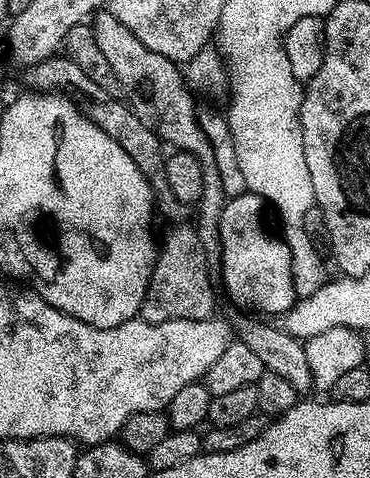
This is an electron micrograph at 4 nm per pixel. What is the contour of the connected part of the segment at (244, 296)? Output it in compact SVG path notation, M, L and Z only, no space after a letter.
M244 191L241 195L228 198L225 209L221 213L221 221L219 222L219 236L221 237L221 251L223 252L223 261L221 270L223 270L223 283L227 286L227 295L239 307L244 307L244 312L247 313L262 313L267 317L275 317L271 315L279 315L278 317L286 316L287 312L295 306L297 296L295 294L295 282L293 281L293 265L291 264L291 251L288 249L286 242L282 238L278 239L275 235L270 235L267 232L267 227L263 224L263 207L265 208L265 200L260 195L254 195L251 191Z

